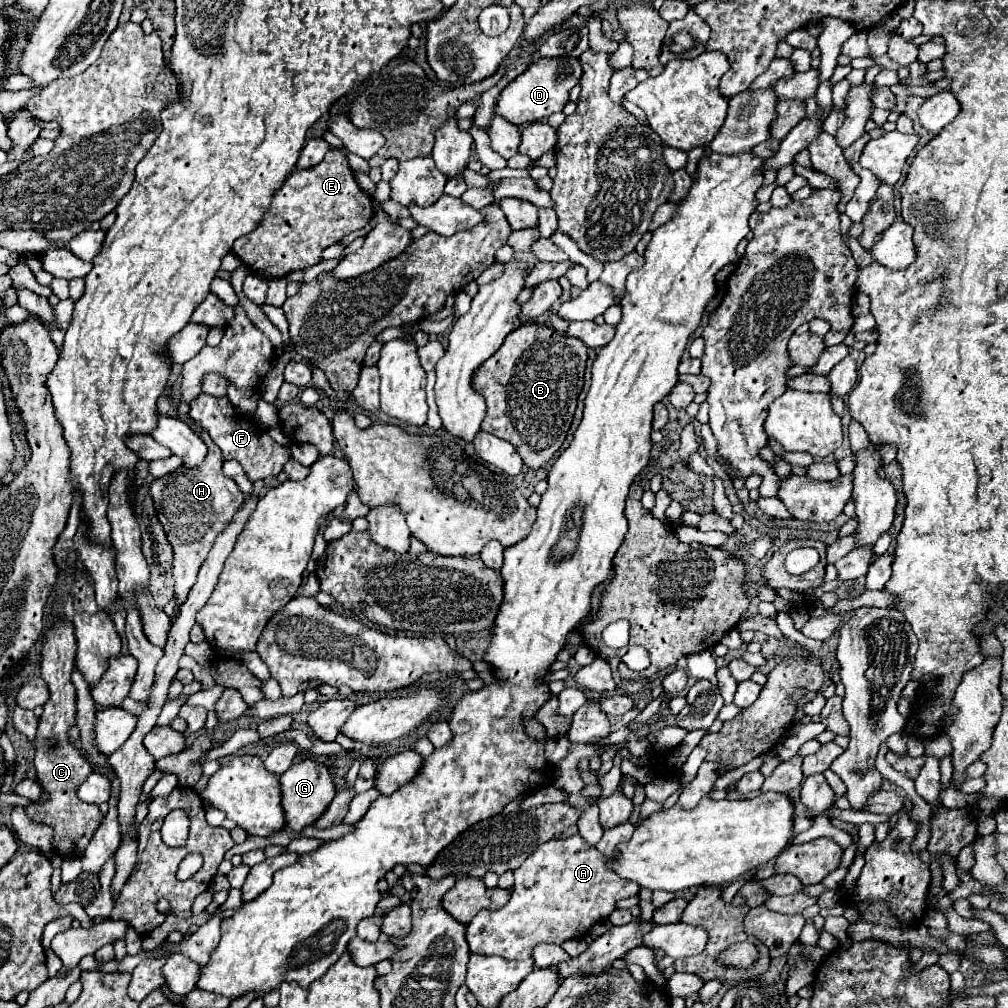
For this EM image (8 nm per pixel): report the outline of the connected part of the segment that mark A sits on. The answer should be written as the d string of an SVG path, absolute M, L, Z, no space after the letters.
M579 834L571 838L563 838L563 840L551 840L539 846L539 850L535 850L535 854L531 854L521 864L519 870L515 870L515 884L513 884L509 902L503 908L493 912L481 910L467 924L465 938L467 938L469 950L475 954L501 956L505 960L525 960L525 958L531 958L531 950L539 942L563 944L563 940L585 936L595 922L605 920L615 910L617 900L637 896L637 894L639 894L639 886L635 886L635 882L621 880L605 864L605 856L597 848L587 846Z

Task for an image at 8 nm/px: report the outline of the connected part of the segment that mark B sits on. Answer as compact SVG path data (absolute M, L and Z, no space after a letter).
M543 324L519 326L505 338L503 346L491 358L487 358L487 362L483 362L479 370L475 370L473 374L471 380L473 388L479 390L479 394L485 398L487 404L487 414L481 424L481 430L511 442L517 448L525 466L541 468L553 458L553 454L561 448L567 436L567 430L573 422L577 396L583 388L585 366L587 366L587 346L581 340L575 340Z

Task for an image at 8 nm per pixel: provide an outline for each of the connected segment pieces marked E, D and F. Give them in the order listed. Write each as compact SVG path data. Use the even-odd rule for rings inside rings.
M329 150L317 166L295 170L285 180L265 220L257 230L235 240L231 252L261 278L285 278L289 272L317 264L325 248L363 228L373 214L373 198L355 182L347 158L339 150Z
M539 58L519 78L515 78L499 96L495 114L503 116L517 126L537 122L555 112L561 112L569 102L569 92L581 78L581 64L577 58Z
M199 394L199 398L195 398L195 402L189 404L189 416L199 422L211 436L211 440L221 448L223 458L225 460L237 460L247 478L251 482L265 478L267 474L279 474L285 466L285 462L291 458L291 454L287 454L287 446L277 444L271 436L269 430L263 428L259 422L255 422L253 418L245 418L237 412L237 408L229 402L229 398L215 398L215 396L207 396L207 394Z

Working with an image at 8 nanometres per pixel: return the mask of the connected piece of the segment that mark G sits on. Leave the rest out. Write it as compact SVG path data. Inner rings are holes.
M303 760L293 764L287 772L281 774L281 792L283 792L283 808L287 814L287 826L295 832L301 832L305 826L311 826L319 816L327 810L331 800L335 798L335 784L329 768L315 760Z

